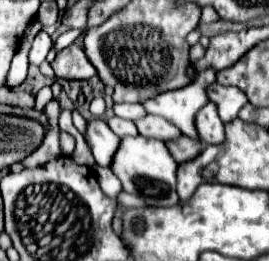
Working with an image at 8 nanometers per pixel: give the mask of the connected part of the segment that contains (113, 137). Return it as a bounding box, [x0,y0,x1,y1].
[84,119,120,167]

